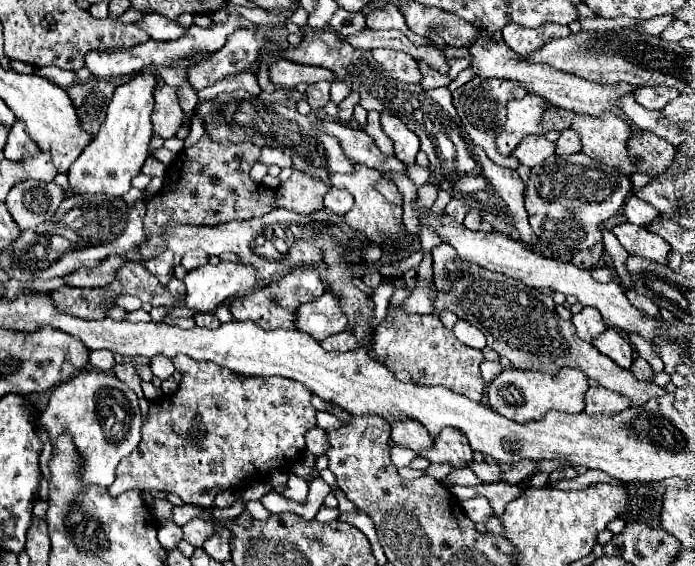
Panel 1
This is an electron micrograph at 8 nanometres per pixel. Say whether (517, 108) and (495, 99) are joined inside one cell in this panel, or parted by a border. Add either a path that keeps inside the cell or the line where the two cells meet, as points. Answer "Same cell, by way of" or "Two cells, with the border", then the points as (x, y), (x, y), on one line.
Two cells, with the border (512, 154), (503, 156), (496, 149), (496, 137), (503, 131), (507, 121), (508, 101), (525, 97), (527, 94)

